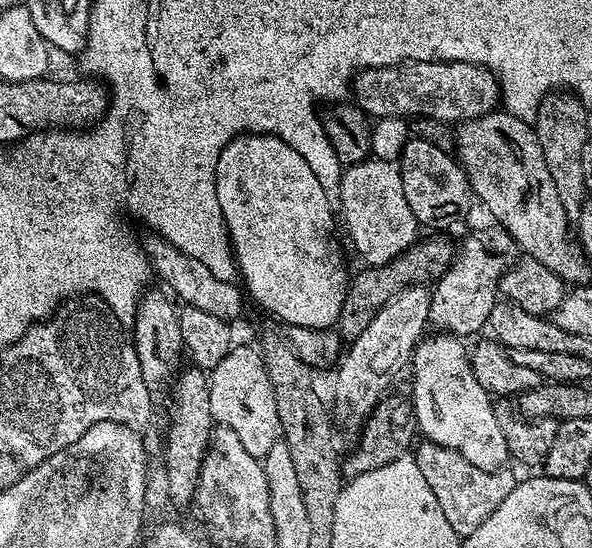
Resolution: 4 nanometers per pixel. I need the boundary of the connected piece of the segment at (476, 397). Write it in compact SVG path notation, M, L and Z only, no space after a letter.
M445 332L431 333L418 343L412 359L414 415L425 441L458 452L476 468L497 471L510 458L508 444L494 415L495 403L490 403L492 395L476 384L466 345L463 339Z

